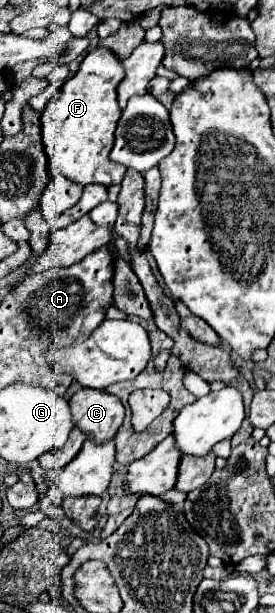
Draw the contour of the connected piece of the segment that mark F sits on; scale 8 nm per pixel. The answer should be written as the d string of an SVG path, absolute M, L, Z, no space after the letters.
M97 47L87 53L79 71L65 81L59 95L47 105L41 115L41 137L51 177L65 177L83 187L89 183L109 187L123 181L127 169L109 159L113 131L121 117L121 109L117 107L117 83L123 73L121 61Z

